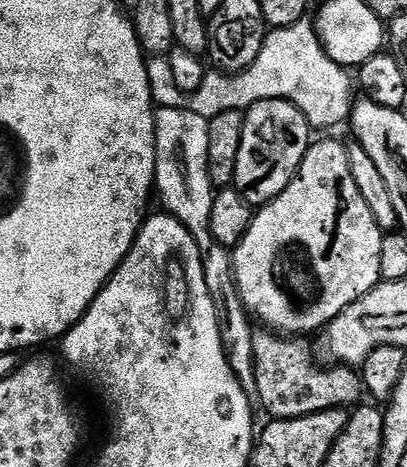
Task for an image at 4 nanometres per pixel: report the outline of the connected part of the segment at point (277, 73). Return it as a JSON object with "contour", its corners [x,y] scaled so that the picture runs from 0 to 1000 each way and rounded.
{"contour":[[[747,34],[732,43],[732,47],[725,47],[722,54],[715,58],[686,58],[686,60],[671,60],[656,81],[649,84],[644,111],[636,113],[634,124],[629,131],[624,131],[622,139],[614,139],[607,150],[602,150],[595,158],[560,163],[545,152],[533,152],[528,148],[516,148],[504,154],[504,161],[499,165],[496,182],[486,186],[486,191],[474,199],[474,203],[455,206],[447,203],[445,193],[437,191],[437,182],[430,180],[428,169],[423,165],[423,158],[418,156],[418,135],[413,131],[410,120],[371,120],[361,131],[361,169],[369,173],[369,191],[371,191],[371,208],[373,218],[381,227],[388,227],[391,231],[437,231],[437,233],[462,233],[469,240],[477,240],[491,251],[501,251],[506,255],[523,255],[531,251],[538,242],[550,240],[570,240],[570,238],[604,238],[609,231],[619,229],[629,221],[639,221],[644,214],[703,214],[708,221],[717,221],[727,227],[730,240],[771,272],[786,276],[786,274],[806,274],[806,272],[821,272],[840,261],[845,266],[862,253],[865,233],[870,227],[870,210],[865,212],[865,186],[870,195],[870,173],[865,167],[865,173],[857,165],[862,161],[848,146],[830,139],[826,133],[816,131],[811,126],[808,118],[799,111],[796,101],[791,99],[789,90],[784,88],[784,79],[779,75],[776,58],[774,58],[774,43],[764,34]]]}

